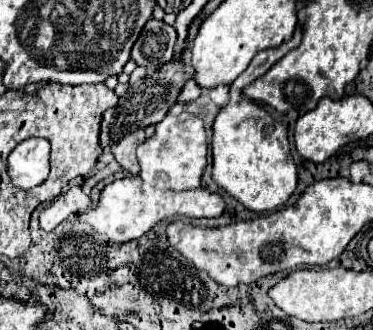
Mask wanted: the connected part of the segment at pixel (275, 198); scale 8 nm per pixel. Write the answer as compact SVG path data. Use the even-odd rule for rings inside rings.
M302 26L296 28L290 42L262 50L254 56L250 66L236 78L230 86L230 100L220 110L214 120L214 136L212 136L212 178L224 188L230 196L242 202L246 208L254 212L272 212L286 204L286 200L294 194L298 184L298 168L290 154L290 142L286 134L286 126L276 122L264 108L250 102L242 96L242 88L260 78L274 62L278 62L284 54L298 48L302 40Z

